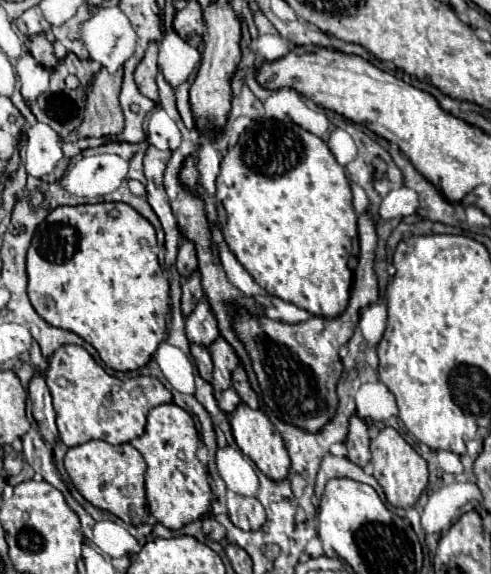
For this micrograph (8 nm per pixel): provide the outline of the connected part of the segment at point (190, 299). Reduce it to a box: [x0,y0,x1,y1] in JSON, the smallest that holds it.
[182,270,204,316]

